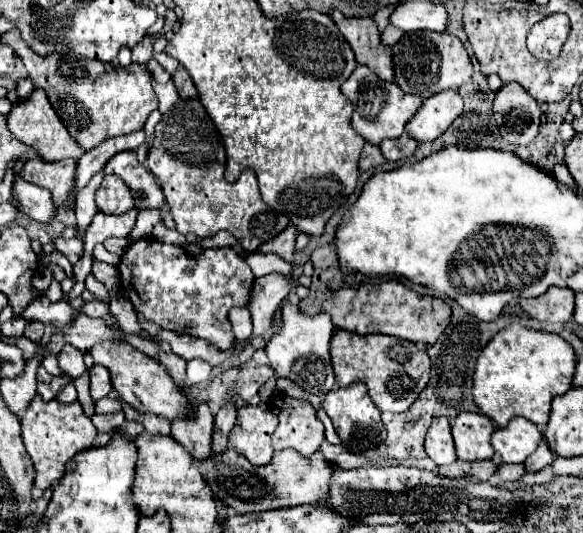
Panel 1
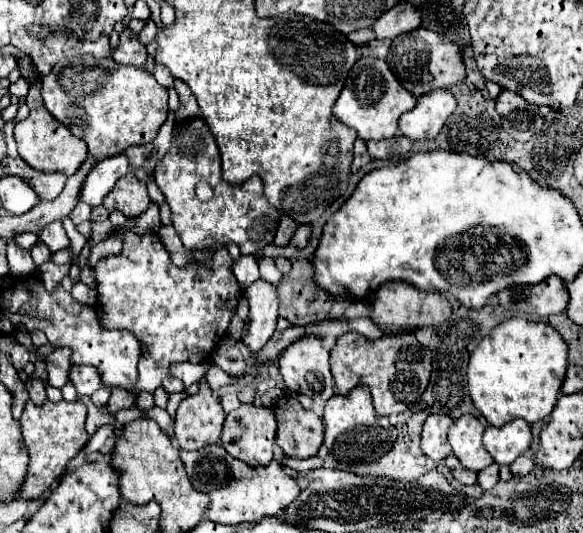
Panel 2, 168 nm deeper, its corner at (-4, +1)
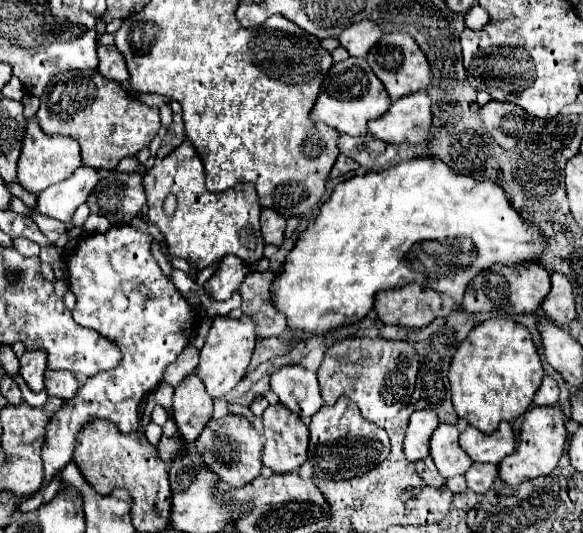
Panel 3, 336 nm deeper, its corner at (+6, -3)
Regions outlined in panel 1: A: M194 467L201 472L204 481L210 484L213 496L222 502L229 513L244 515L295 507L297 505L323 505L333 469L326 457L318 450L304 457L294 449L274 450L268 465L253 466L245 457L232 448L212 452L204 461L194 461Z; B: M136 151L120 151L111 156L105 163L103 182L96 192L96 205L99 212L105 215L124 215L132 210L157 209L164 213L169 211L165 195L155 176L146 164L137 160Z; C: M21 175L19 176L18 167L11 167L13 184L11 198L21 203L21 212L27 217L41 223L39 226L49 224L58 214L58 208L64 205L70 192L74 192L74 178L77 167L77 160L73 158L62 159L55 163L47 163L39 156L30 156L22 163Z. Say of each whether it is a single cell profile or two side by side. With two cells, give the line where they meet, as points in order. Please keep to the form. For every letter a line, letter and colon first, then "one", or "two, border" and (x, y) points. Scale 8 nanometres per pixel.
A: one
B: two, border (104, 176), (106, 174), (116, 175), (125, 183), (133, 195), (136, 209)
C: two, border (21, 177), (45, 188), (50, 193), (50, 198), (57, 208)

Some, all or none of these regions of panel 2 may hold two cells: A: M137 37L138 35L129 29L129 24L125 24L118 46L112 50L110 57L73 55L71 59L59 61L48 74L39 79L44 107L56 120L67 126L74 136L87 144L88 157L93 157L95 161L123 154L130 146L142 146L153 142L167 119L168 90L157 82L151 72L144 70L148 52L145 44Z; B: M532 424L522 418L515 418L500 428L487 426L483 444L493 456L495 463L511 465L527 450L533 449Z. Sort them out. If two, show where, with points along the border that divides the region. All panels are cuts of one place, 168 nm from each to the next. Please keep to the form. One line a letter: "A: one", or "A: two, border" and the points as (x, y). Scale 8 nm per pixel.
A: two, border (111, 56), (116, 62), (143, 68)
B: one

